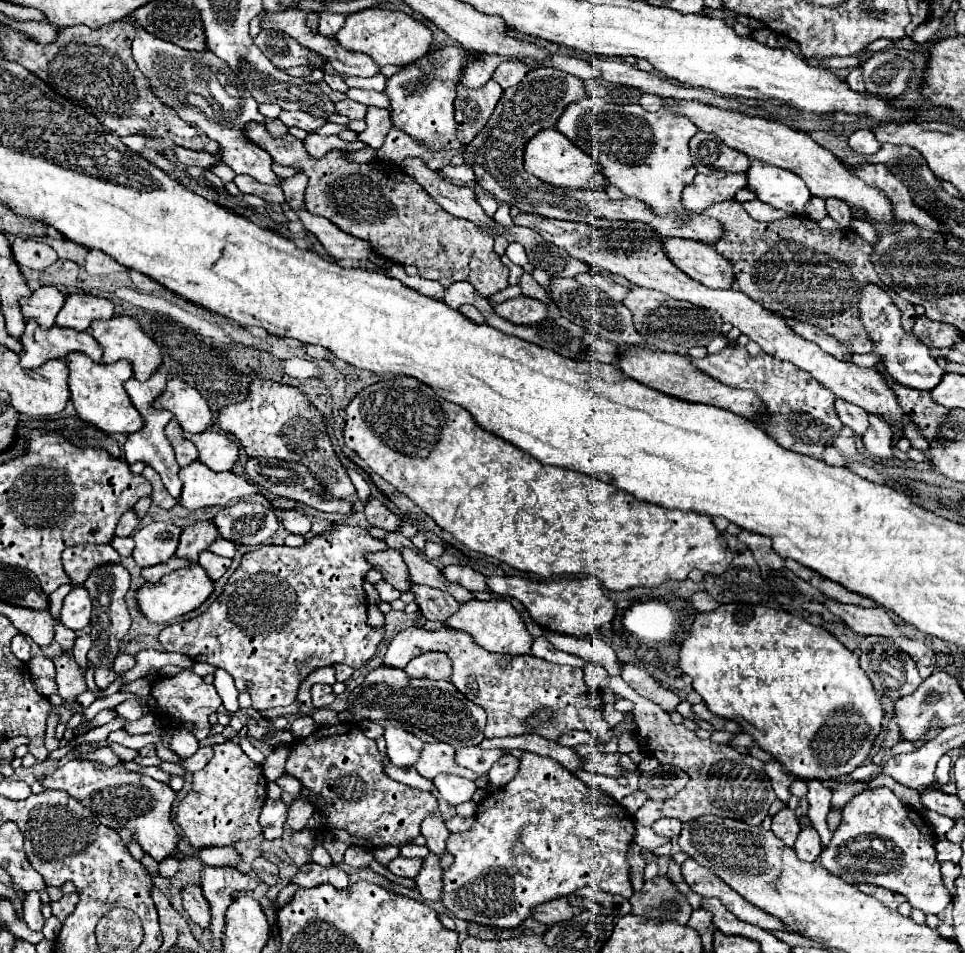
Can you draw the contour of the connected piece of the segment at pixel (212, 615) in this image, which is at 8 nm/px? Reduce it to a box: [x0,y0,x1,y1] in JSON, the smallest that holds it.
[158,525,386,711]

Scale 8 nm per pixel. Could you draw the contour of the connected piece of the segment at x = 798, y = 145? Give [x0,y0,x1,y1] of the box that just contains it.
[660,97,892,223]

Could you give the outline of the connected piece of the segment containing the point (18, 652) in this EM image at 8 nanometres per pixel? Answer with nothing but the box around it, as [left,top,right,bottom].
[12,633,30,663]

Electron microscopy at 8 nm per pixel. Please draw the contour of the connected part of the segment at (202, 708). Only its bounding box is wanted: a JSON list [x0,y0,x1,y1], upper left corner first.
[150,669,222,741]

